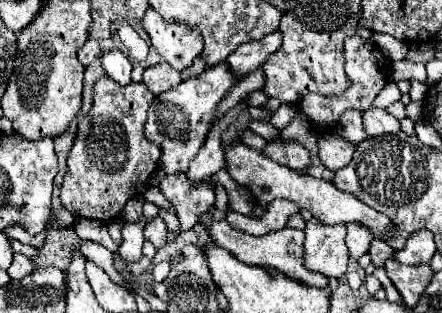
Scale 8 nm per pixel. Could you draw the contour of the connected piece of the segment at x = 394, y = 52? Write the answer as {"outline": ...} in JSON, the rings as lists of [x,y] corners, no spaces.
{"outline":[[[373,33],[373,41],[377,43],[377,47],[381,49],[381,53],[385,57],[389,57],[391,61],[401,61],[405,59],[407,51],[409,51],[409,45],[391,37],[391,35],[385,35],[385,33]]]}

